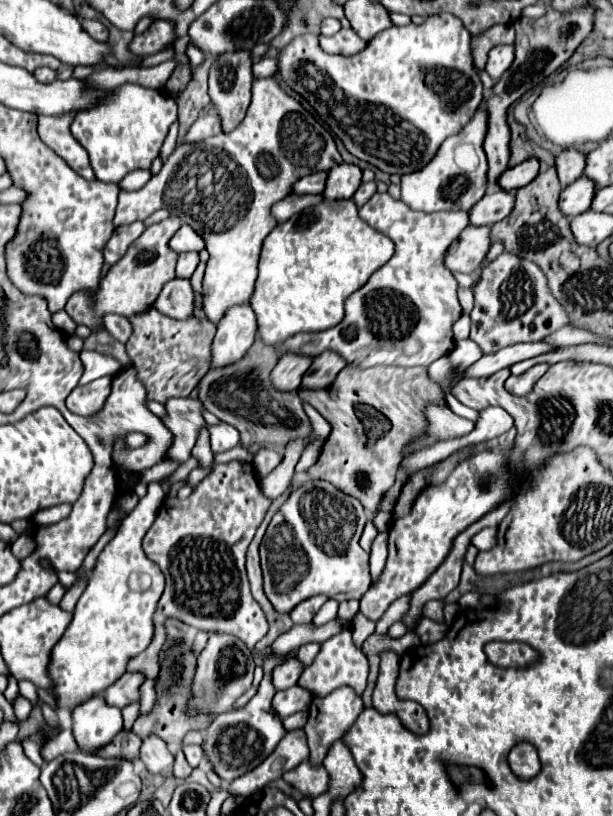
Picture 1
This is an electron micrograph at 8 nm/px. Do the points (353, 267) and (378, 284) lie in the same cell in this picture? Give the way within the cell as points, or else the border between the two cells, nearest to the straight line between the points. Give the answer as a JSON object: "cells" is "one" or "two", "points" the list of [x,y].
{"cells":"two","points":[[344,309],[344,302],[358,288],[367,284],[370,276],[392,258],[395,248]]}

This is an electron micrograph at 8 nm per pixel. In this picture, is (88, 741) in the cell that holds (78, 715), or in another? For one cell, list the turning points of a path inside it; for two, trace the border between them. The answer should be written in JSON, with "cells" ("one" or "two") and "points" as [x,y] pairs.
{"cells":"one","points":[[91,734]]}

